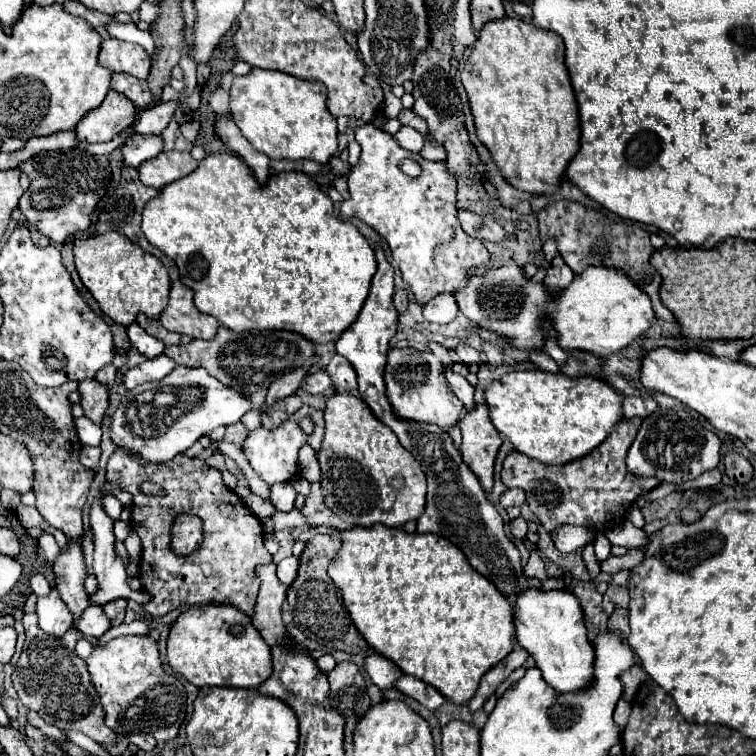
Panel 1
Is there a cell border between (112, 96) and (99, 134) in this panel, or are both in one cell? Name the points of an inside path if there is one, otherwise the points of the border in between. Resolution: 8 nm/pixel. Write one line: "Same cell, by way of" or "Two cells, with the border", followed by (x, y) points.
Same cell, by way of (101, 127)

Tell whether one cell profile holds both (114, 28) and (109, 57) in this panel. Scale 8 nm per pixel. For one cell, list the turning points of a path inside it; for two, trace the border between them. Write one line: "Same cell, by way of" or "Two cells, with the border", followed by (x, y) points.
Two cells, with the border (112, 37), (117, 37), (119, 40), (132, 42), (138, 44), (139, 46), (142, 46), (145, 49), (145, 52), (147, 52), (147, 54), (151, 58)

